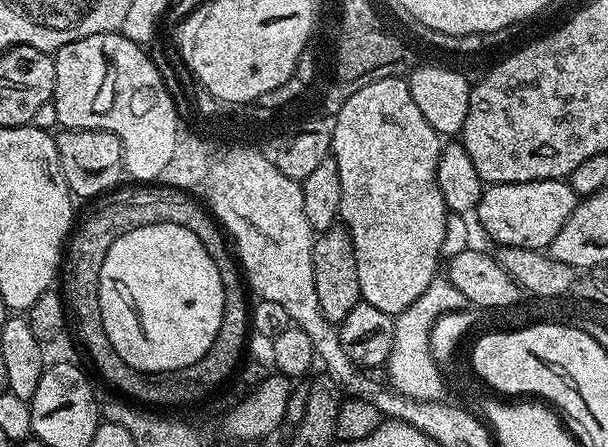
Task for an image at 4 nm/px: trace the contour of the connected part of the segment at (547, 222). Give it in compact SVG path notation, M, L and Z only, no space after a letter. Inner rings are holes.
M547 179L533 183L494 183L484 188L474 218L500 247L548 248L576 208L578 196L568 181Z

